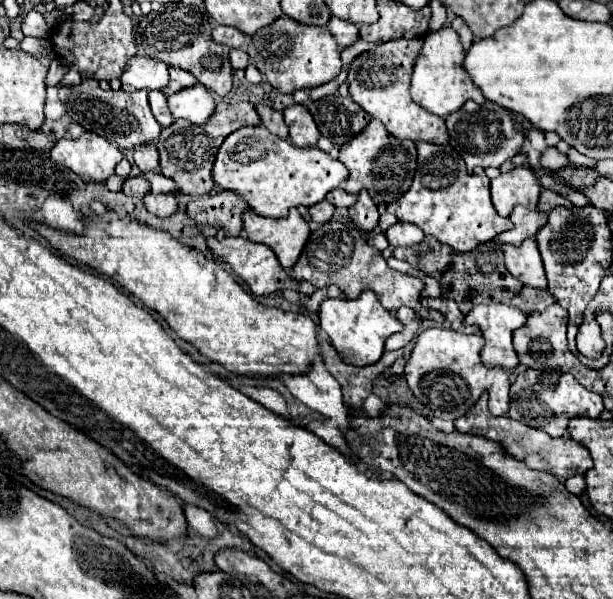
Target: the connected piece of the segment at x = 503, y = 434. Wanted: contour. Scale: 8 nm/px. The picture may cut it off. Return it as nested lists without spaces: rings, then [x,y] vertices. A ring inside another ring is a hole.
[[[481,394],[481,398],[475,402],[475,406],[467,414],[463,414],[461,418],[455,420],[455,430],[461,434],[475,434],[475,436],[485,436],[489,440],[495,440],[515,460],[525,462],[533,470],[553,474],[553,476],[557,476],[557,480],[567,480],[573,474],[585,474],[593,466],[589,450],[583,444],[575,442],[573,438],[569,438],[569,436],[551,438],[543,430],[525,426],[523,422],[511,420],[509,416],[499,416],[499,418],[493,416],[487,410],[487,394]]]

